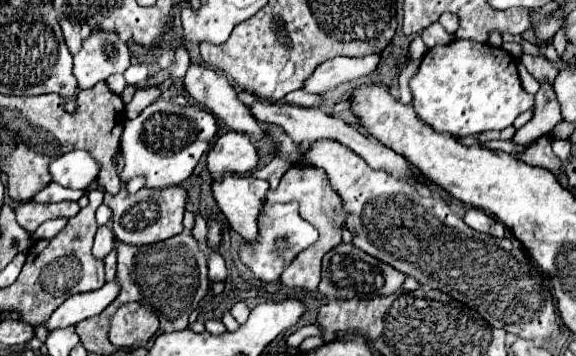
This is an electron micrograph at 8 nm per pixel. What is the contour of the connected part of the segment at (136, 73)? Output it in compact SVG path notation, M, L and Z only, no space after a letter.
M130 65L124 71L126 79L138 79L138 83L144 83L144 79L148 77L148 67L146 65Z

